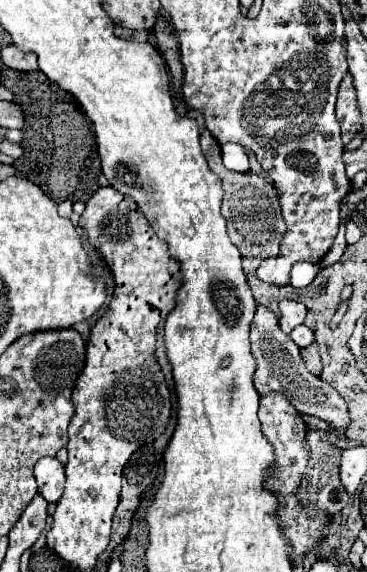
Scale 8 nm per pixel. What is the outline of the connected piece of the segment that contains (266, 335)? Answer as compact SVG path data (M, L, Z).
M257 306L255 318L251 322L251 352L257 358L255 388L259 394L279 392L301 414L317 416L317 418L325 420L331 428L345 434L345 430L349 426L347 402L327 382L323 382L321 378L317 378L317 376L309 374L309 370L305 370L305 364L301 362L301 356L299 356L299 348L287 334L283 334L283 330L277 324L275 314L265 306Z

